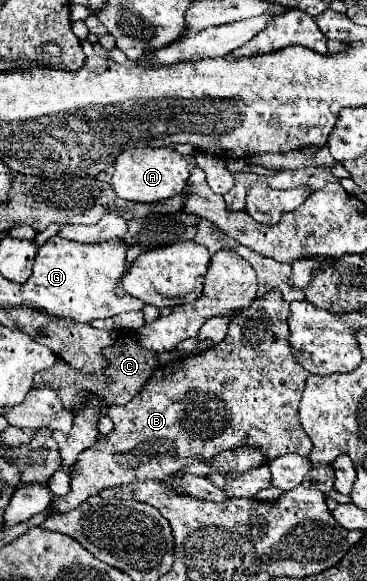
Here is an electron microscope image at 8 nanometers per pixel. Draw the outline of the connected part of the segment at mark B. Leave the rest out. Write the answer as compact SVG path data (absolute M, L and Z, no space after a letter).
M277 289L269 291L267 295L255 299L247 311L241 311L229 321L227 337L219 345L207 349L205 353L159 365L159 371L151 375L151 379L127 405L109 407L107 415L115 423L115 429L105 437L99 435L95 445L79 453L71 471L71 491L65 497L51 499L49 515L67 513L79 507L87 497L99 495L107 487L131 485L145 479L165 481L167 477L183 471L187 465L211 459L211 455L217 455L229 447L263 447L263 455L267 455L269 461L287 453L307 457L311 451L311 441L299 427L297 407L305 381L311 373L303 369L299 361L295 361L291 349L287 347L287 313L289 303L283 301L281 293Z

